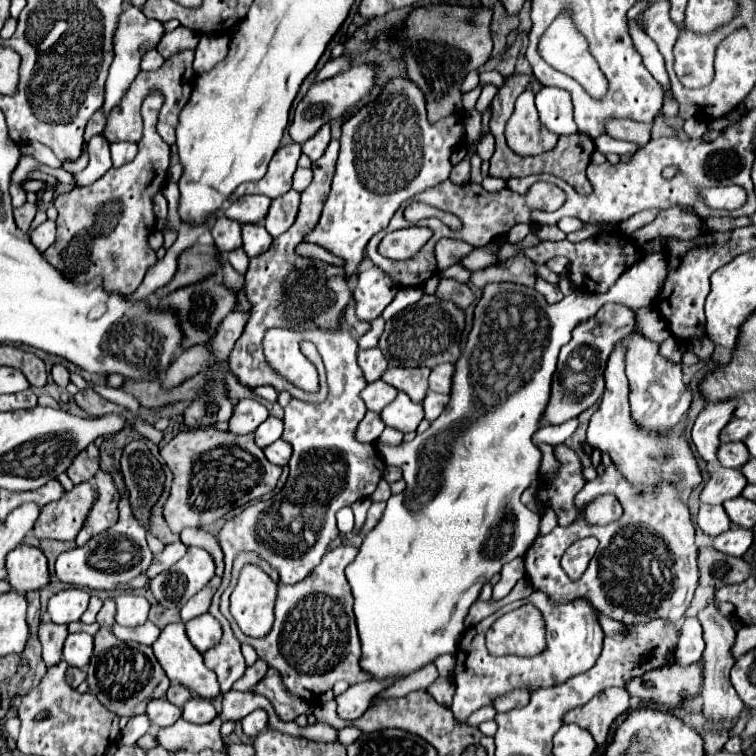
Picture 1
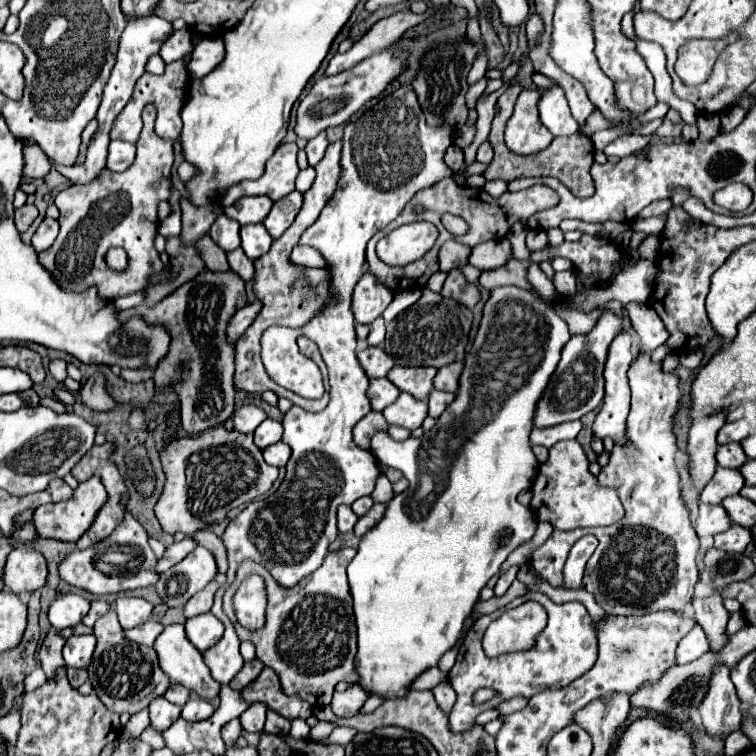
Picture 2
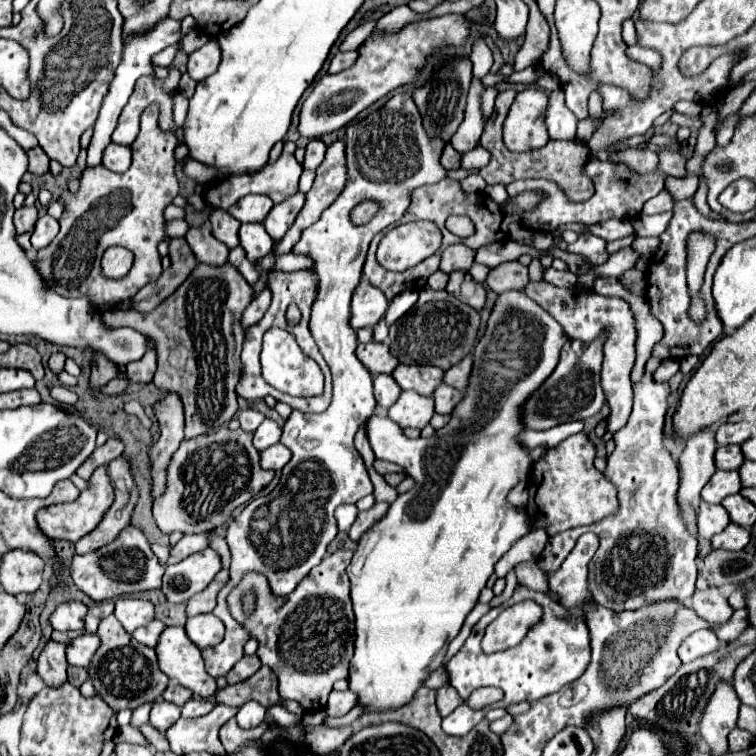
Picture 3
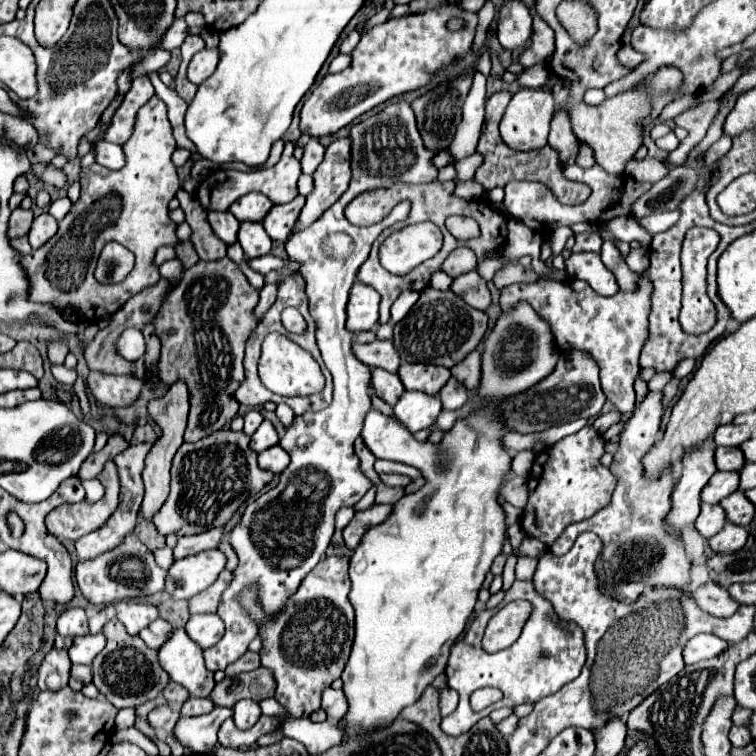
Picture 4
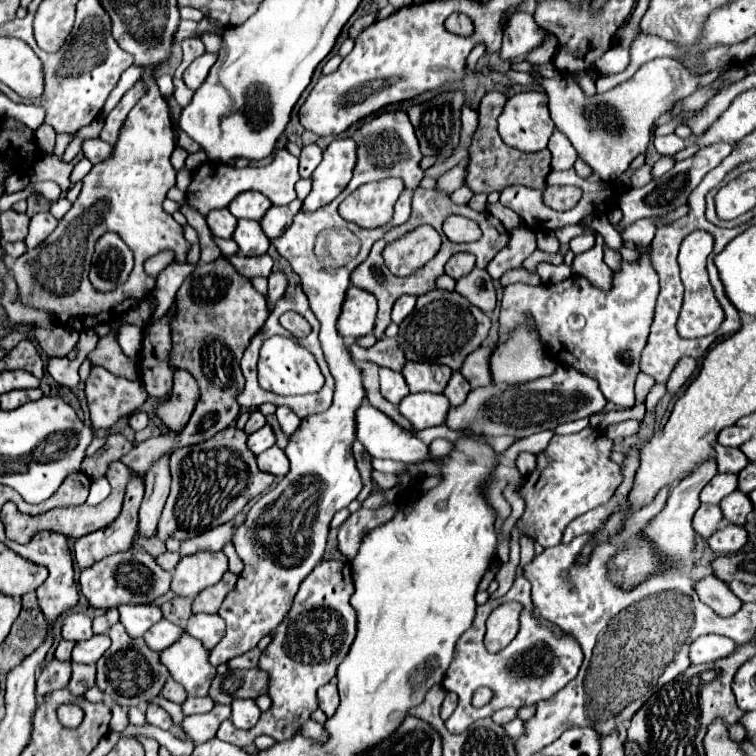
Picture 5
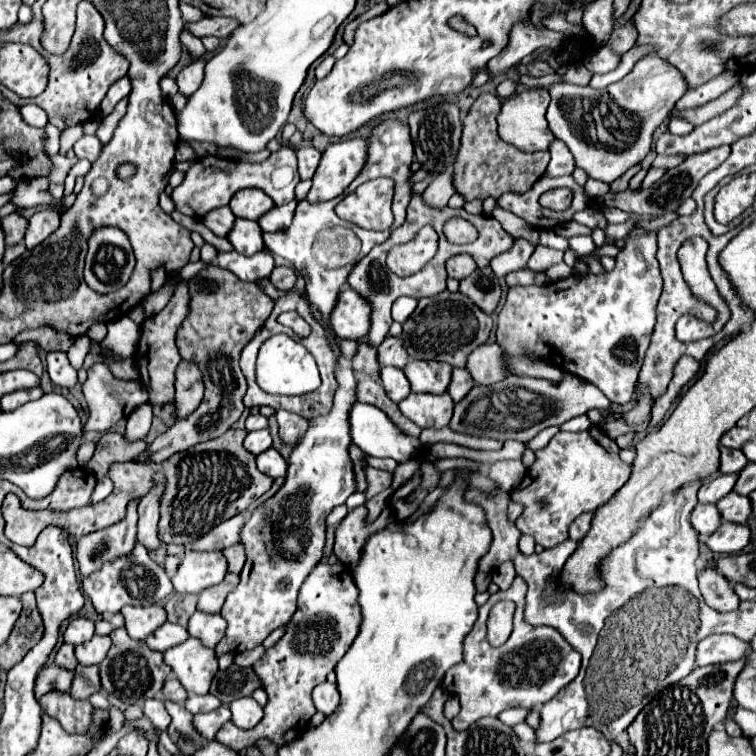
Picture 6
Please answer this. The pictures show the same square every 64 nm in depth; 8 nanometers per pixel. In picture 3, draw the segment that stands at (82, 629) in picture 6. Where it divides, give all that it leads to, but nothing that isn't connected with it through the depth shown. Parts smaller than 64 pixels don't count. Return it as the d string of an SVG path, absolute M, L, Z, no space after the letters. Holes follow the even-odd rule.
M70 600L56 606L56 610L50 616L50 624L54 630L82 630L86 612L88 612L86 604L78 600Z

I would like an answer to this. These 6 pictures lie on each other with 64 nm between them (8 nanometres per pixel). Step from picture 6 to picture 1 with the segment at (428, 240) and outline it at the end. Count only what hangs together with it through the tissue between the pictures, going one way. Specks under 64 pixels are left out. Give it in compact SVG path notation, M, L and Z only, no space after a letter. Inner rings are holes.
M410 226L410 228L386 234L378 250L382 256L390 260L406 260L406 258L412 258L430 240L430 236L432 232L428 228Z

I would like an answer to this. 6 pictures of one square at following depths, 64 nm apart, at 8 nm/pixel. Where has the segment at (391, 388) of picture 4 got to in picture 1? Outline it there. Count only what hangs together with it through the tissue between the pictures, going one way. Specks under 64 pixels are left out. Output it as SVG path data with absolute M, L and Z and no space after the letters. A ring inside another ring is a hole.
M376 380L372 384L368 384L362 392L360 392L360 398L364 400L366 408L372 410L372 412L382 412L382 408L386 404L390 404L390 400L394 400L398 394L396 388L392 388L390 384L382 382L382 380Z

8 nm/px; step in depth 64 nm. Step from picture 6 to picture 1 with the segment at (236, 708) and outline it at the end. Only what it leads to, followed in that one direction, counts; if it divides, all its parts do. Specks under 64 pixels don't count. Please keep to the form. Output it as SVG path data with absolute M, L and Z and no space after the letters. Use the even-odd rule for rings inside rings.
M254 710L246 718L242 718L242 730L250 738L254 738L262 730L266 730L266 726L268 726L268 714L266 714L266 710Z

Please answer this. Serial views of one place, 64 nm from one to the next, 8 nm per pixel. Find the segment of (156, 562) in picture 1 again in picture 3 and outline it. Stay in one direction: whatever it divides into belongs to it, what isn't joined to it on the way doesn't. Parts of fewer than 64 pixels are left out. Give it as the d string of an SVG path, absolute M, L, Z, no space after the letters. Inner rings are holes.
M192 534L192 536L184 536L176 546L170 548L170 556L166 560L166 566L176 564L180 560L184 560L186 556L200 552L202 548L208 548L208 534Z

